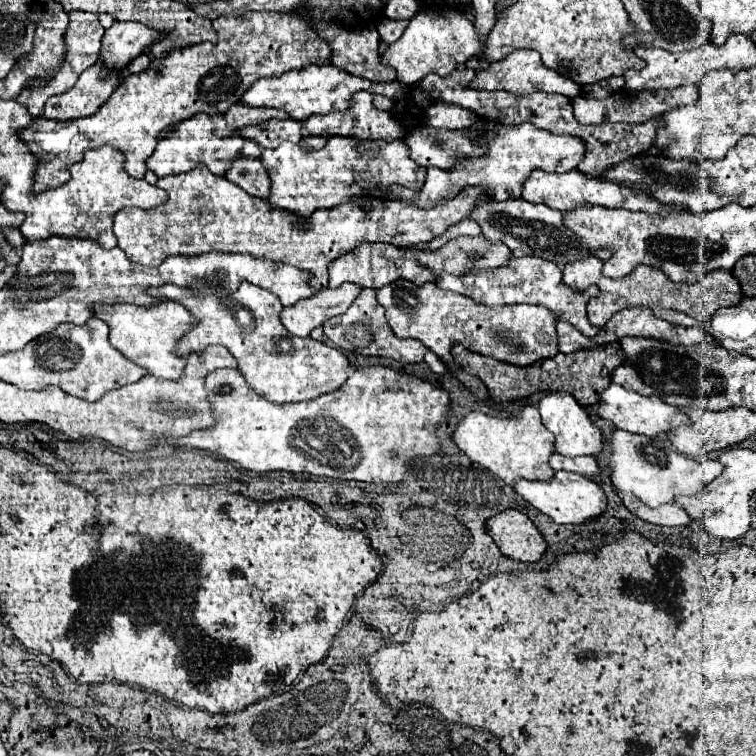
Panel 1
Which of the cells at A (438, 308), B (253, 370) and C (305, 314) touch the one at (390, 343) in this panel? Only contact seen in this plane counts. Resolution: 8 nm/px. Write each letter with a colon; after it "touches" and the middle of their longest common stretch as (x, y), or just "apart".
A: touches (390, 325)
B: touches (340, 348)
C: touches (345, 310)

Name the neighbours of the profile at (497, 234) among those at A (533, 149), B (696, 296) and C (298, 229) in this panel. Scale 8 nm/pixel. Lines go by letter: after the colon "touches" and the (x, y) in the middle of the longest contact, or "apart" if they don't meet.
A: touches (503, 200)
B: touches (585, 256)
C: touches (475, 204)

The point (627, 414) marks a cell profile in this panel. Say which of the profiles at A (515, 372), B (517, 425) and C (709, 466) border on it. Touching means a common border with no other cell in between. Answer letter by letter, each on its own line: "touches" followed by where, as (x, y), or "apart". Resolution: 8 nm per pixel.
A: touches (602, 392)
B: apart
C: touches (638, 433)

